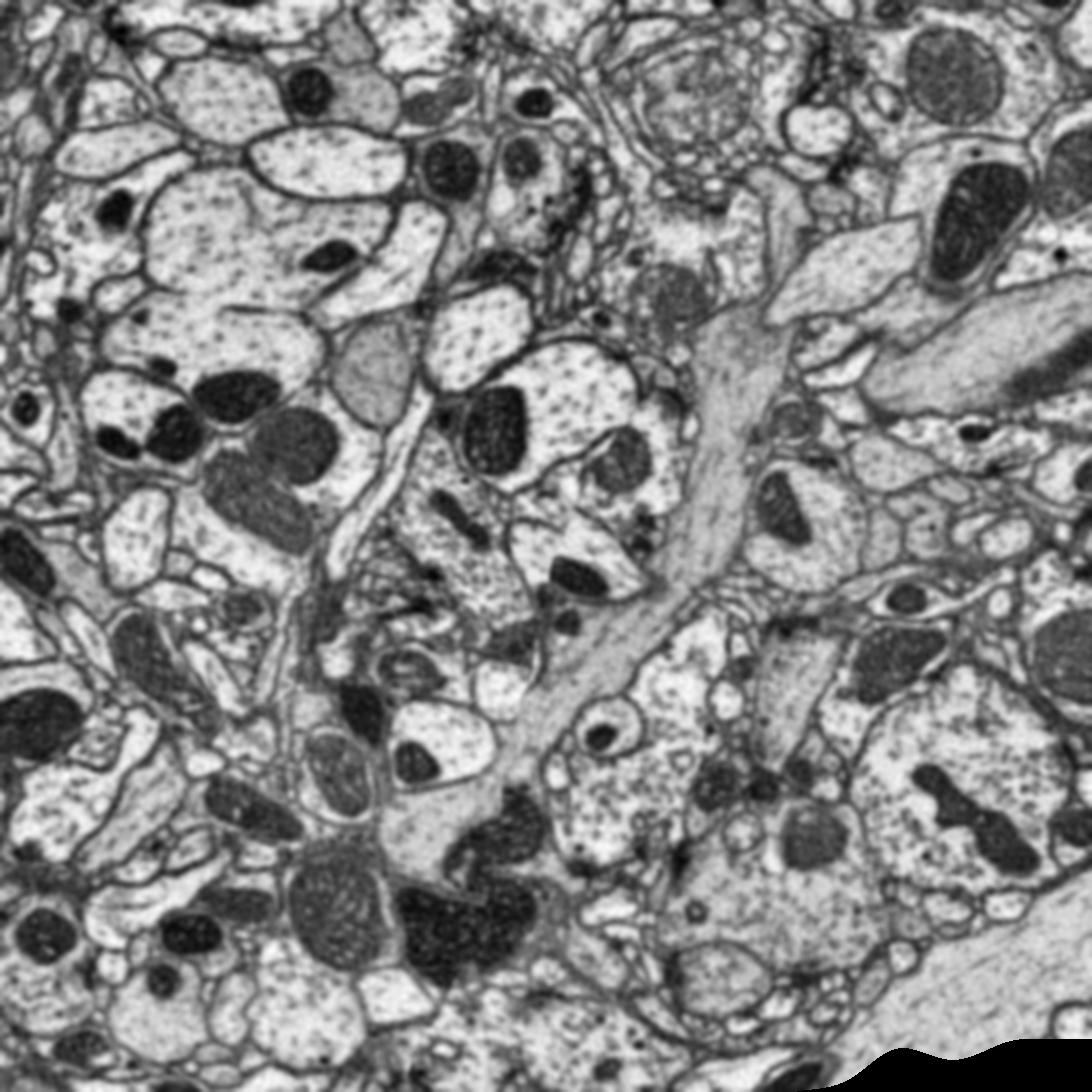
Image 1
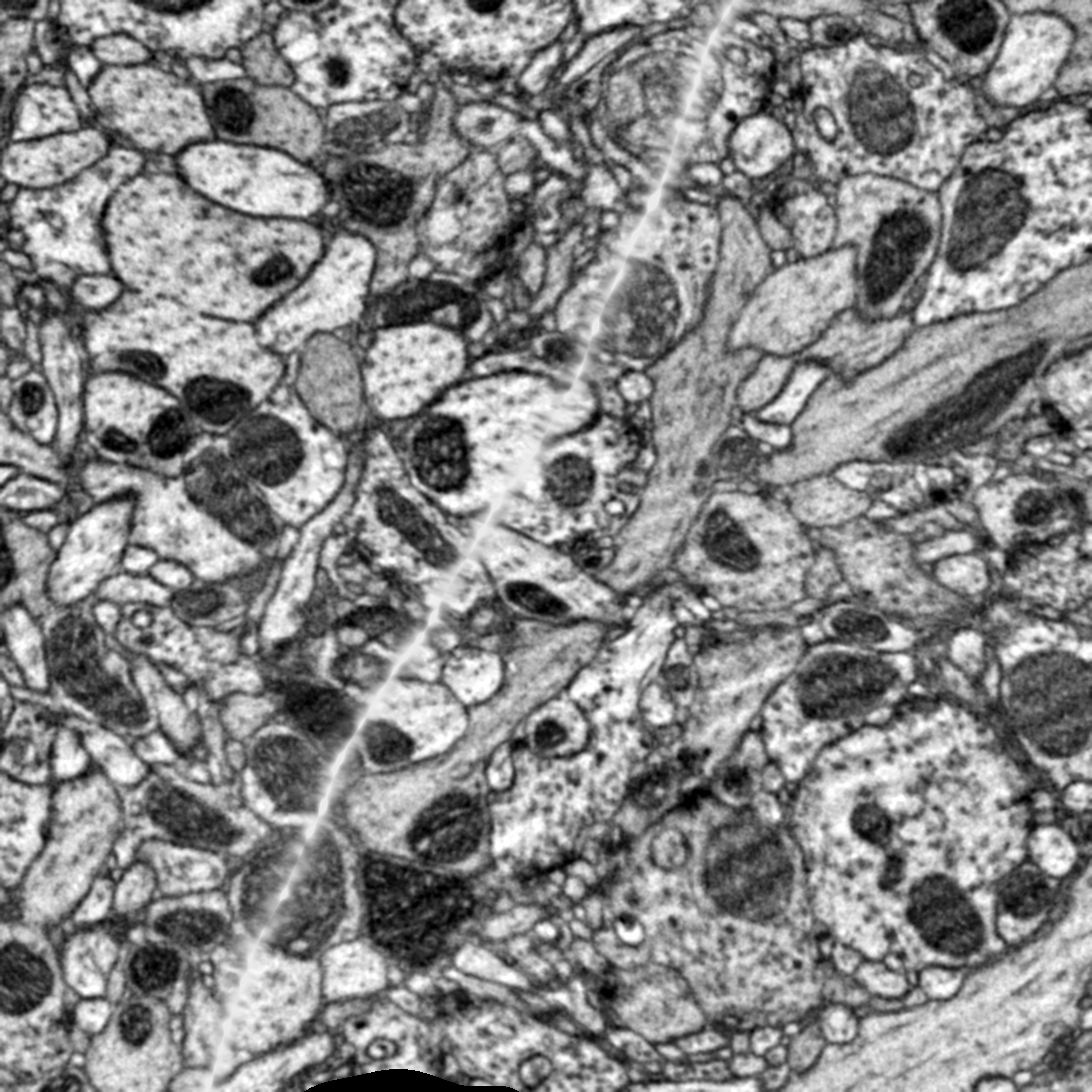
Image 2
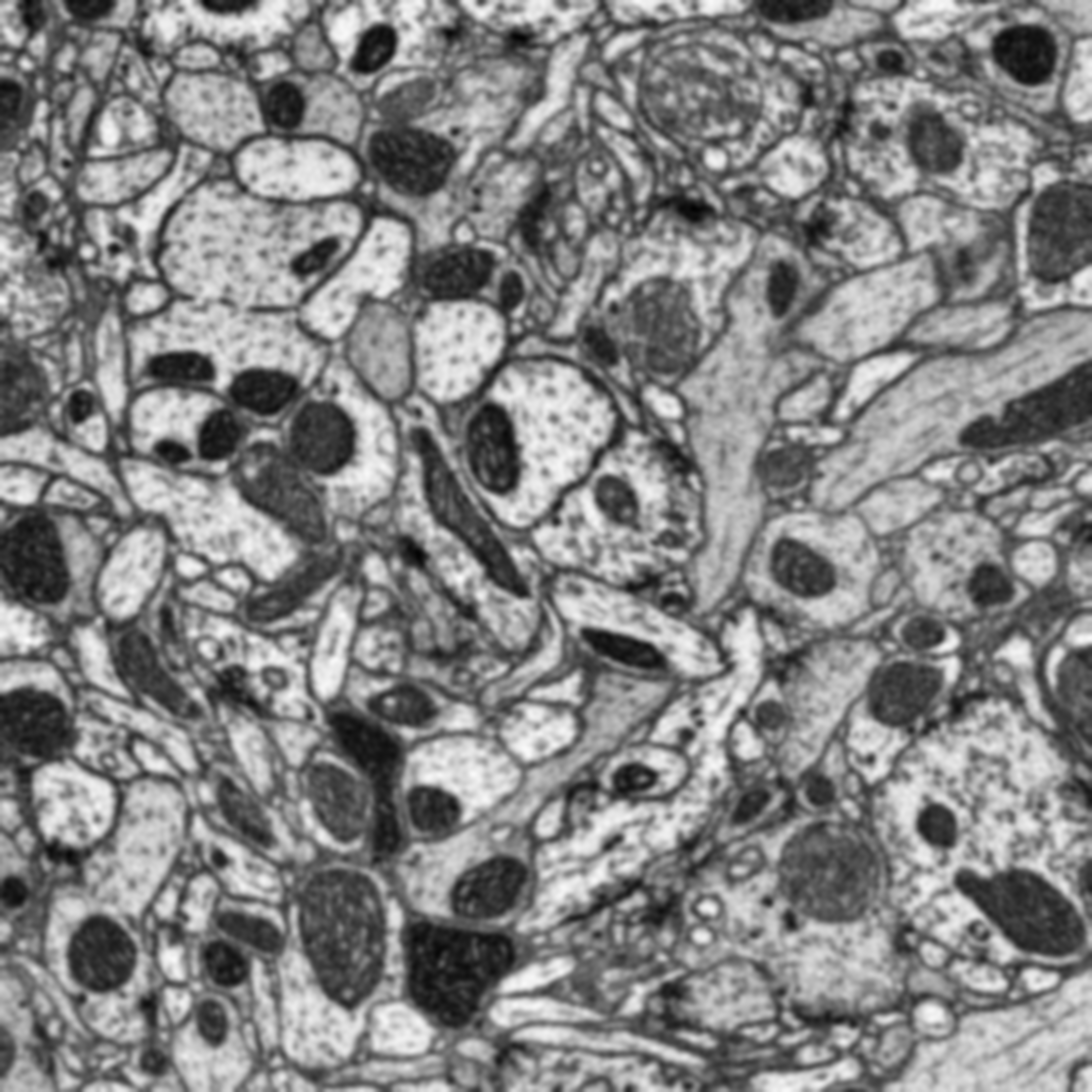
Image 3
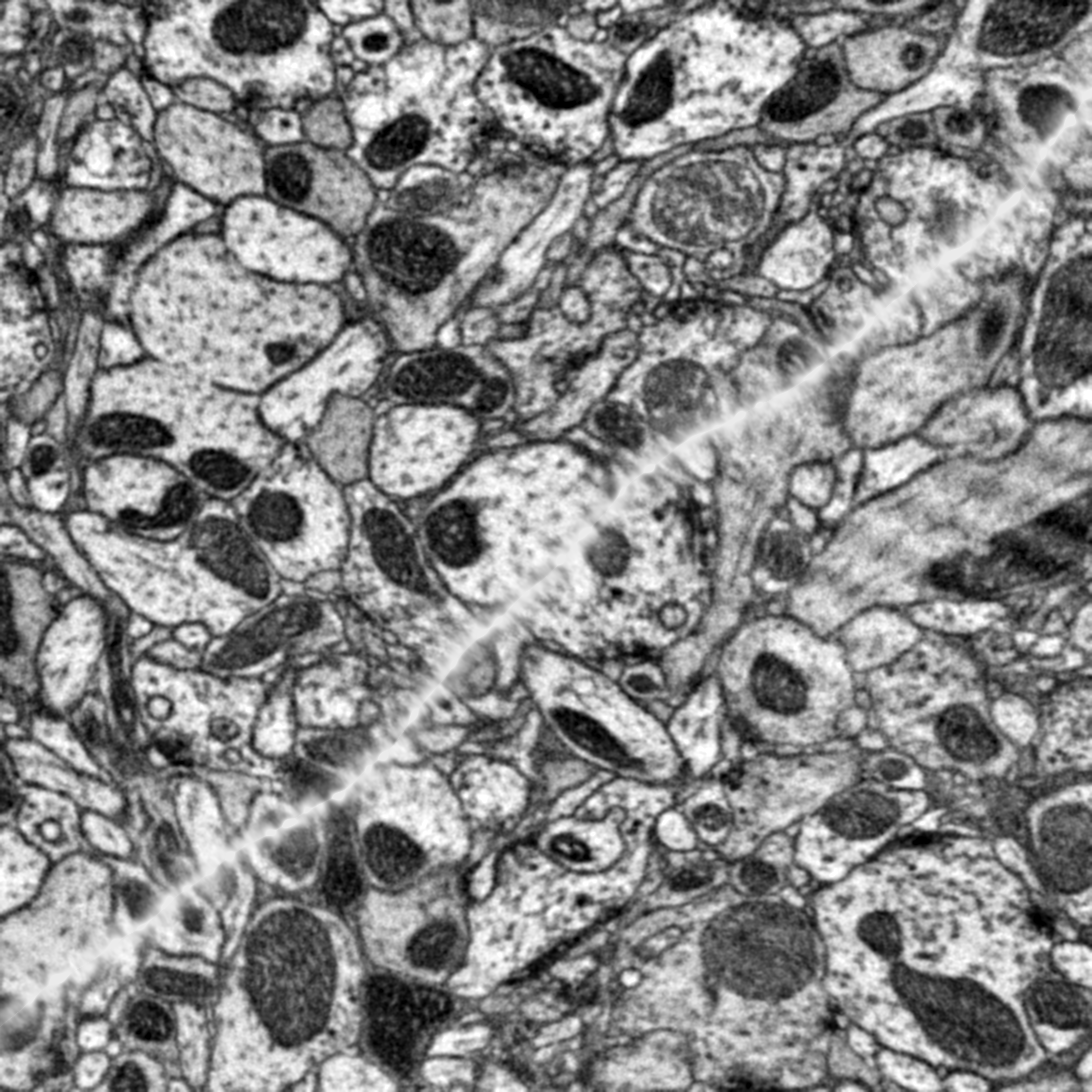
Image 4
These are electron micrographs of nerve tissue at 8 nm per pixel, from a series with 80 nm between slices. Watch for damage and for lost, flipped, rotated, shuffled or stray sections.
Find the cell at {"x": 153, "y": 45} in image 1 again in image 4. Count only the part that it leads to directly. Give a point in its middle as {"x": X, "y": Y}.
{"x": 210, "y": 96}

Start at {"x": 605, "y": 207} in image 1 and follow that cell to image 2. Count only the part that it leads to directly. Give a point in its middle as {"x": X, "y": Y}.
{"x": 559, "y": 256}

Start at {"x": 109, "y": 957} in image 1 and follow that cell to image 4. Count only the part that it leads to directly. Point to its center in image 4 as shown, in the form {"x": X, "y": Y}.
{"x": 90, "y": 1069}

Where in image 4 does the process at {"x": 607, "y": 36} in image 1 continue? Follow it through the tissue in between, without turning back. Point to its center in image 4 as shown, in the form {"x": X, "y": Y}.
{"x": 522, "y": 261}

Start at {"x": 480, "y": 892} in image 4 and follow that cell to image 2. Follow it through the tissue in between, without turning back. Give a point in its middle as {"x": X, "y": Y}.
{"x": 501, "y": 772}

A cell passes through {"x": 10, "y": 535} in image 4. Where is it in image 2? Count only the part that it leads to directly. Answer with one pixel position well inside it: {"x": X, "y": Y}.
{"x": 29, "y": 495}

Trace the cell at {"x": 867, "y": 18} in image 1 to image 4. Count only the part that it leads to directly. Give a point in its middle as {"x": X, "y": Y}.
{"x": 919, "y": 130}

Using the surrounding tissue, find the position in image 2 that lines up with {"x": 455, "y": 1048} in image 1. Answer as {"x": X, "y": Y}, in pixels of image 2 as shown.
{"x": 389, "y": 1045}

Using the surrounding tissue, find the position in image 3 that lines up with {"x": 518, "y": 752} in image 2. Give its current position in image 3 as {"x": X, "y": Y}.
{"x": 584, "y": 804}

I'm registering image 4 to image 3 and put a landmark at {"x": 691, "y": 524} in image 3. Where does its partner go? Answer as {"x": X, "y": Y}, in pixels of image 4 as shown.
{"x": 682, "y": 603}

